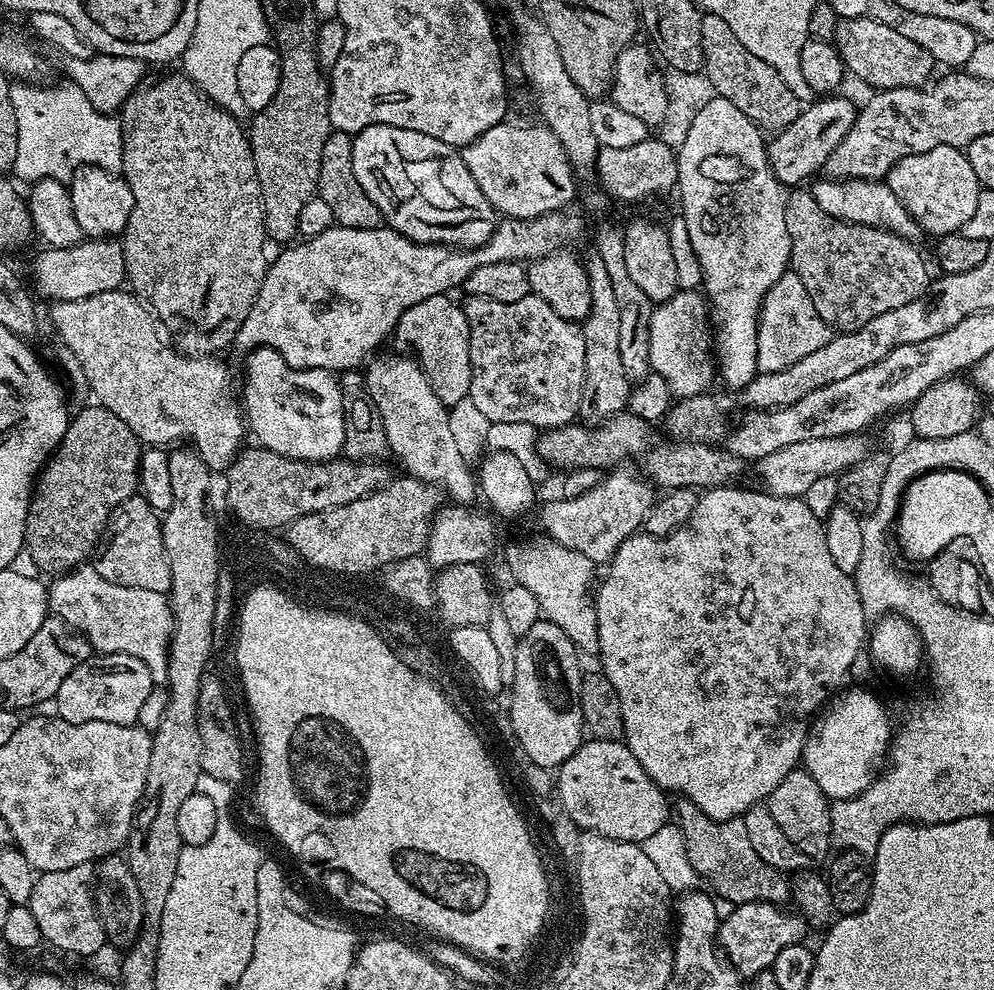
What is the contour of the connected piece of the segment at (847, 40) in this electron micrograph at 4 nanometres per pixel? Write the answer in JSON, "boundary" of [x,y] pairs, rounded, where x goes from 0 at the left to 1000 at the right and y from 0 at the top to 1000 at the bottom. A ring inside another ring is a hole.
{"boundary":[[[879,18],[842,19],[839,43],[850,70],[856,76],[858,73],[867,84],[874,85],[874,90],[924,89],[939,80],[938,56],[928,51],[924,42],[915,42],[915,38],[903,34],[899,26],[891,26],[891,22]]]}

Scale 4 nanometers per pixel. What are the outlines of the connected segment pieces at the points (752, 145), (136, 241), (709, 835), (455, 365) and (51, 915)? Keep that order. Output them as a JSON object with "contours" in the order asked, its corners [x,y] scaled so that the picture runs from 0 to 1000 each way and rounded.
{"contours":[[[[720,97],[699,116],[690,141],[680,154],[681,184],[684,194],[683,217],[690,224],[694,248],[702,257],[706,295],[714,308],[714,327],[718,332],[718,363],[722,380],[732,392],[749,392],[763,375],[763,327],[770,297],[789,275],[797,261],[795,232],[791,232],[790,191],[779,180],[773,167],[770,134],[738,103]]],[[[178,75],[178,77],[165,77],[162,81],[157,81],[146,84],[144,87],[137,90],[133,94],[132,99],[125,104],[124,109],[121,110],[120,114],[121,125],[125,129],[125,168],[123,171],[123,177],[125,182],[131,188],[131,196],[135,196],[135,212],[131,212],[131,220],[127,224],[123,235],[123,245],[125,247],[125,264],[127,265],[127,283],[131,288],[132,294],[136,298],[140,299],[146,307],[149,308],[150,312],[155,316],[158,324],[166,332],[170,331],[171,334],[177,338],[175,347],[180,355],[184,356],[187,360],[208,360],[210,358],[220,357],[220,352],[225,352],[230,346],[231,348],[236,344],[239,333],[243,329],[243,325],[247,325],[247,317],[252,317],[252,309],[256,309],[256,301],[260,301],[260,293],[264,289],[266,279],[270,275],[270,269],[272,266],[271,260],[266,260],[266,246],[268,247],[268,235],[266,233],[266,213],[264,212],[264,200],[262,199],[262,189],[260,188],[260,176],[256,172],[256,160],[254,159],[254,152],[249,147],[249,138],[246,130],[241,130],[242,122],[238,118],[232,117],[226,109],[221,108],[216,102],[208,96],[208,94],[202,92],[184,75]]],[[[681,805],[678,810],[680,831],[687,840],[690,865],[701,886],[710,887],[711,896],[725,909],[735,914],[767,910],[782,915],[790,914],[796,908],[796,894],[792,884],[775,875],[764,866],[756,854],[747,825],[718,828],[706,822],[698,810]]],[[[448,297],[429,301],[429,305],[412,309],[412,313],[403,317],[396,332],[396,339],[415,352],[413,355],[421,361],[437,398],[441,398],[448,410],[454,410],[471,400],[475,377],[473,325],[469,325],[466,310],[462,306],[458,307],[455,301],[454,298]]],[[[93,873],[37,884],[27,915],[38,931],[38,939],[42,939],[45,955],[53,954],[58,961],[72,966],[93,966],[107,958],[105,936],[97,918],[96,891],[97,878]]]]}

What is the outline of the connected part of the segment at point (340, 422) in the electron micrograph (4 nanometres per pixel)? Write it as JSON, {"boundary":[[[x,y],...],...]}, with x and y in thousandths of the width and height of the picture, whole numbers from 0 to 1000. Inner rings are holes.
{"boundary":[[[255,352],[248,357],[249,377],[245,380],[245,404],[243,400],[243,416],[247,421],[248,431],[259,440],[261,452],[270,453],[276,459],[284,459],[297,465],[337,465],[346,455],[346,430],[348,417],[346,415],[346,400],[342,397],[342,385],[327,372],[291,372],[290,368],[275,352]]]}

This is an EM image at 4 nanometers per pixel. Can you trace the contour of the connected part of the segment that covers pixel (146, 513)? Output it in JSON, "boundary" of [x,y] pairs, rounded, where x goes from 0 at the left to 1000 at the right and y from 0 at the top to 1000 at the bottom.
{"boundary":[[[138,499],[121,508],[110,525],[111,545],[104,551],[106,554],[100,557],[93,573],[99,576],[103,584],[115,591],[170,599],[173,585],[169,566],[166,564],[165,549],[162,547],[162,528],[160,520],[147,507],[145,501]]]}

